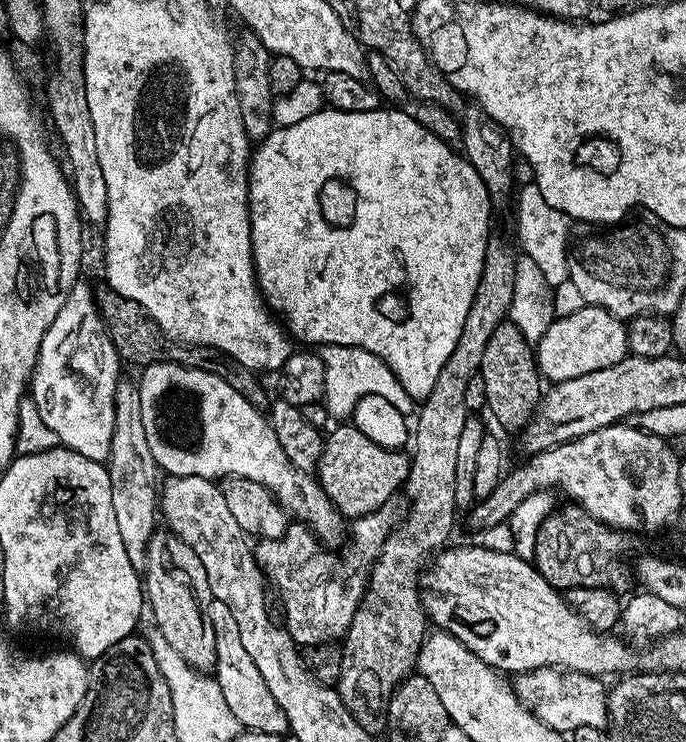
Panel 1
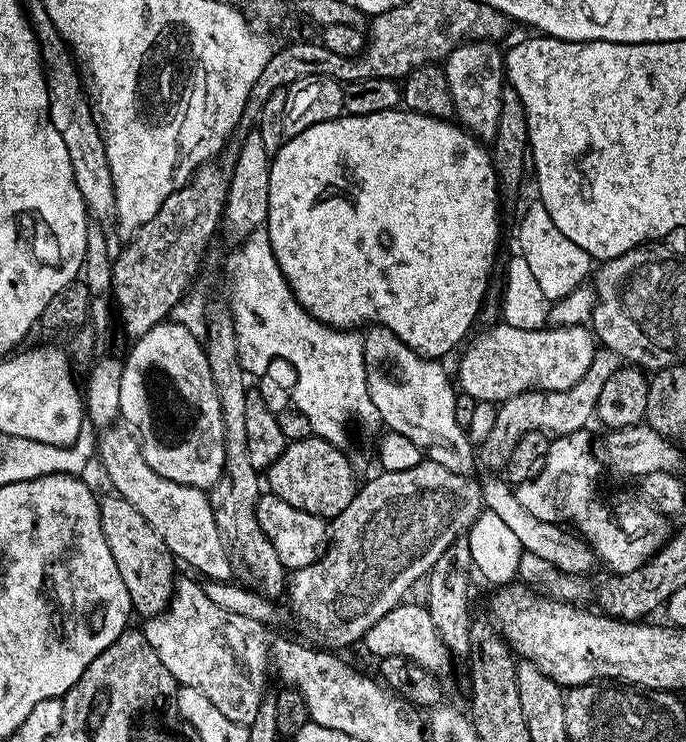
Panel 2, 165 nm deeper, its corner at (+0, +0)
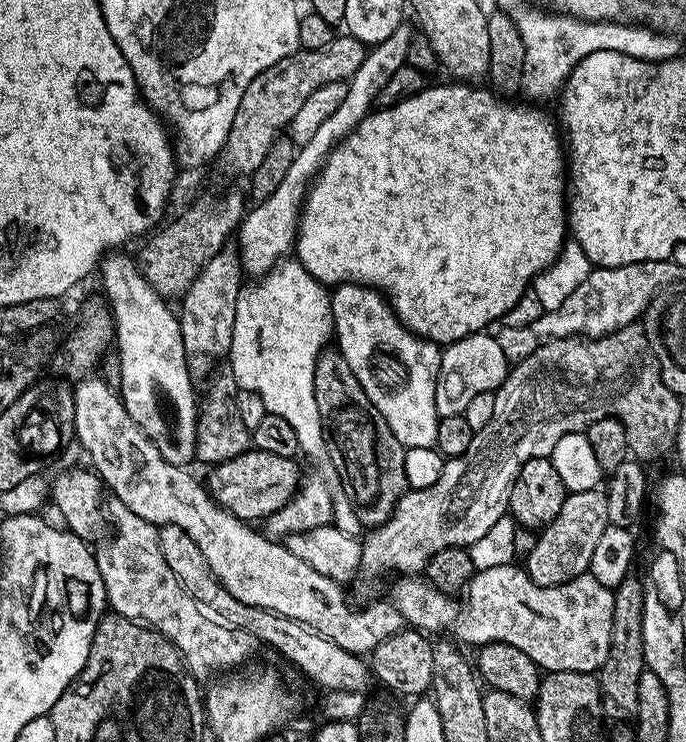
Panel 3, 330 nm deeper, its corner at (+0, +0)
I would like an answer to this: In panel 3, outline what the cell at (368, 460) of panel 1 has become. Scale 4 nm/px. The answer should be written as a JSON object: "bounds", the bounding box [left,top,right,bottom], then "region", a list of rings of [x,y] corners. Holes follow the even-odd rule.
{"bounds":[206,450,302,522],"region":[[[249,450],[240,457],[219,463],[211,469],[206,479],[209,496],[227,512],[245,522],[263,522],[270,514],[282,510],[302,483],[300,468],[293,458],[278,458],[278,454],[266,454]]]}

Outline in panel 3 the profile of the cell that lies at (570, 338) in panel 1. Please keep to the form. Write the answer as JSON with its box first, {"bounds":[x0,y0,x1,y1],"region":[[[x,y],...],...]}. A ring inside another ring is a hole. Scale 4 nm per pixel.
{"bounds":[434,331,510,416],"region":[[[487,331],[475,332],[472,336],[447,345],[441,351],[440,369],[436,375],[436,389],[434,390],[436,413],[440,416],[464,415],[466,406],[470,406],[474,398],[472,383],[475,382],[476,376],[480,380],[485,380],[485,384],[482,384],[483,391],[495,392],[498,387],[497,382],[503,382],[508,377],[509,371],[510,363],[506,354],[502,352],[502,347],[496,341],[495,335]]]}

